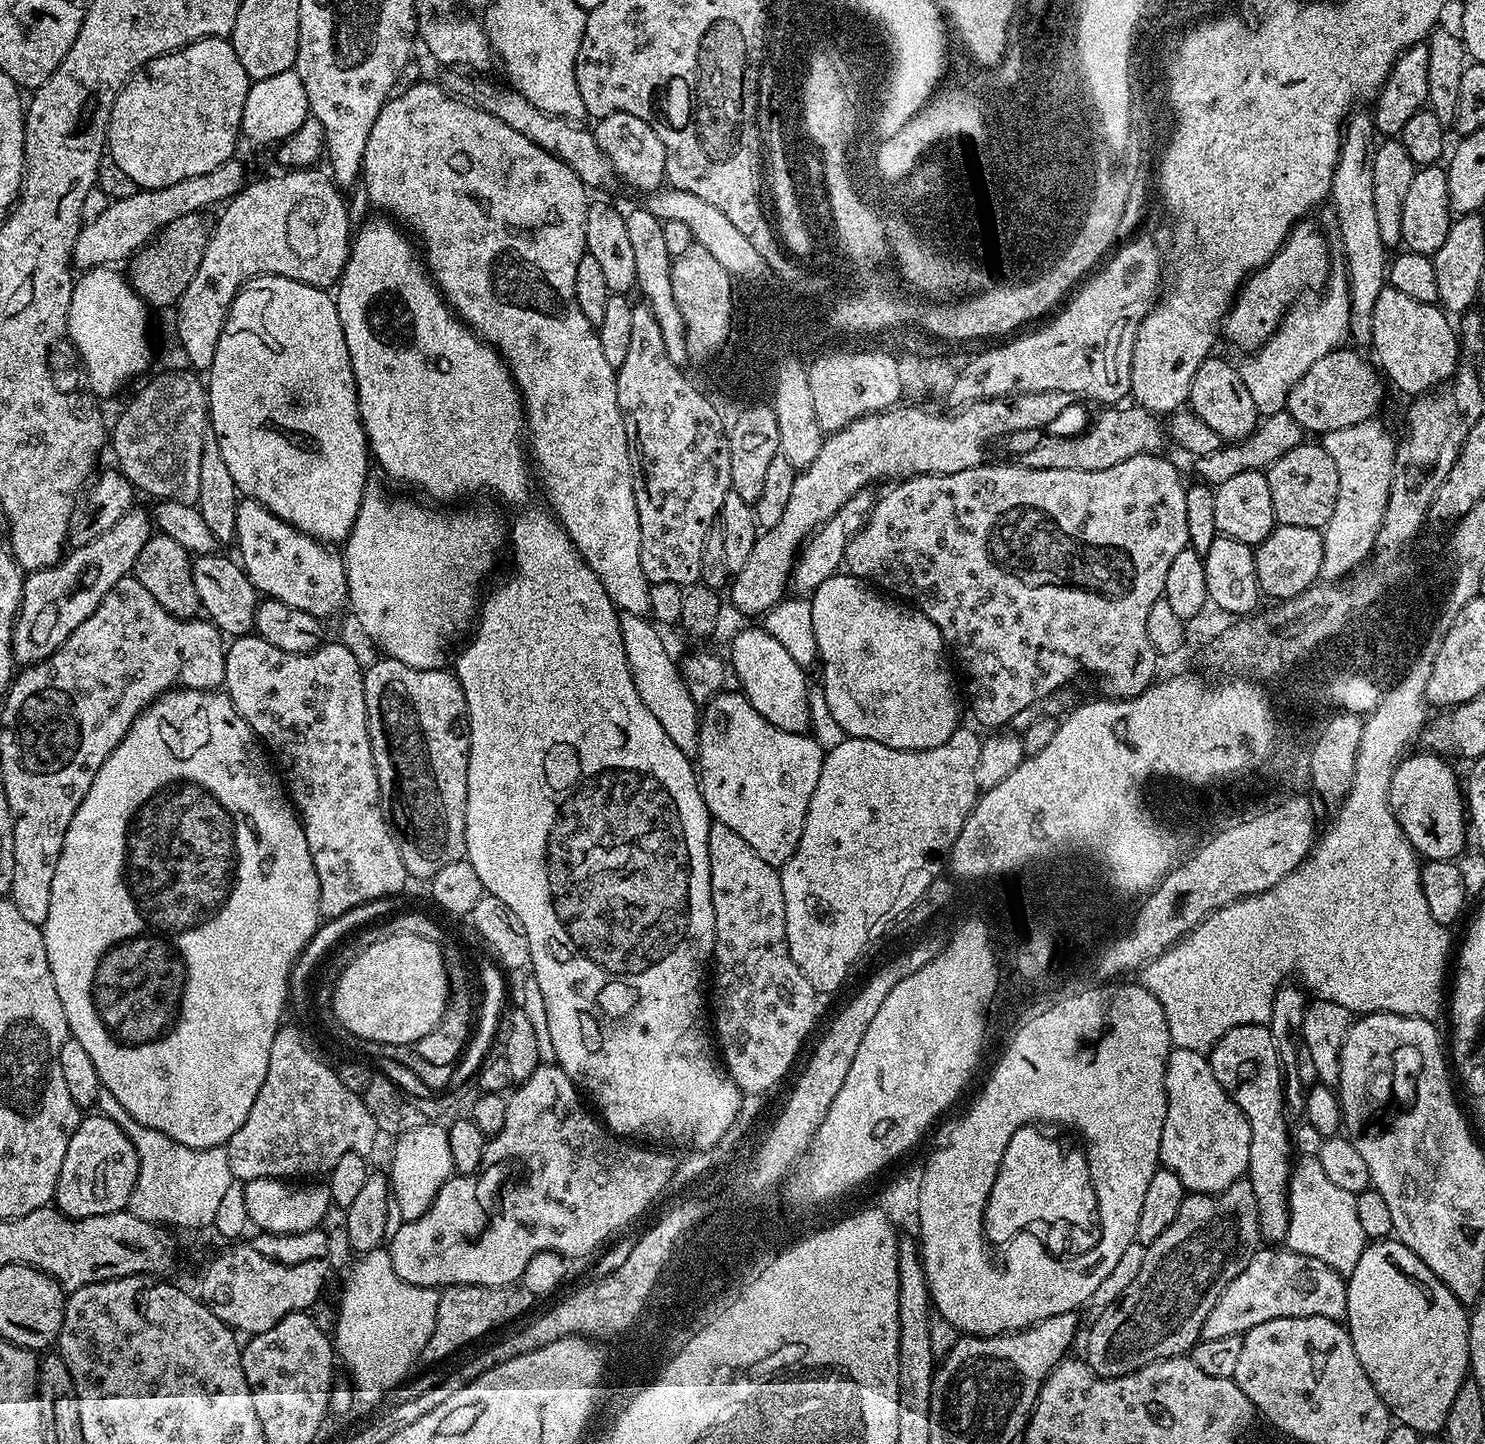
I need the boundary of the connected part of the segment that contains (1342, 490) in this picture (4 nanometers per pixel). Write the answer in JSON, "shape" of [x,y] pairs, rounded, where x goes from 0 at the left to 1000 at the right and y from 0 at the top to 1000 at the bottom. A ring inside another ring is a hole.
{"shape":[[[925,289],[914,292],[914,295],[904,295],[904,298],[891,300],[890,307],[893,314],[898,317],[898,323],[901,323],[901,348],[898,348],[898,356],[890,366],[892,383],[889,402],[896,403],[916,393],[919,386],[927,379],[927,370],[936,345],[936,331],[941,305],[935,300],[929,289]]]}

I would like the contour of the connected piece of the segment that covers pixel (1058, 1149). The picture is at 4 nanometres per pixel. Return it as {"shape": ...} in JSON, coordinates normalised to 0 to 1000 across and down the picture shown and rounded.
{"shape":[[[698,780],[687,781],[677,791],[669,821],[667,821],[665,832],[663,836],[661,855],[673,860],[677,857],[685,858],[688,855],[698,857],[703,861],[703,865],[708,870],[721,871],[731,870],[741,859],[741,839],[738,837],[738,828],[733,810],[733,801],[729,794],[716,792],[705,787]]]}

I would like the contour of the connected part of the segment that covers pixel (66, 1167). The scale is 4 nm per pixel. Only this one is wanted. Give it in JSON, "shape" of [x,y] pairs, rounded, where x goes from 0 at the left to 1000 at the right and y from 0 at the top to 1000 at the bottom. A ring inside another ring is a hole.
{"shape":[[[57,772],[47,788],[47,794],[44,794],[37,836],[49,845],[83,839],[89,829],[90,819],[93,819],[93,799],[88,788],[74,774]]]}

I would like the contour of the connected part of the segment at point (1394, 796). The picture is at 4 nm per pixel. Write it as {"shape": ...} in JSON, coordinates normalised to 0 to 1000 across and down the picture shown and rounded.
{"shape":[[[956,519],[954,524],[946,523],[937,533],[935,542],[935,555],[941,572],[952,587],[960,596],[978,597],[986,587],[987,576],[987,555],[985,543],[975,530],[972,523]]]}

